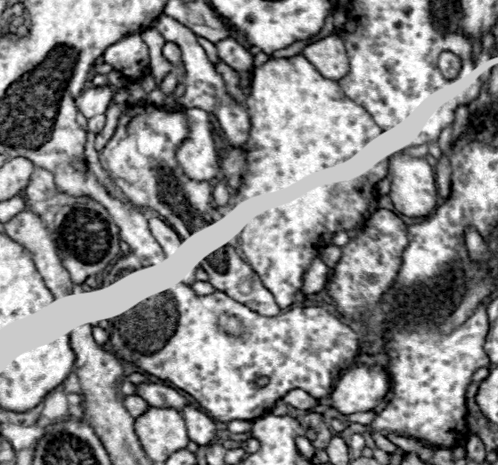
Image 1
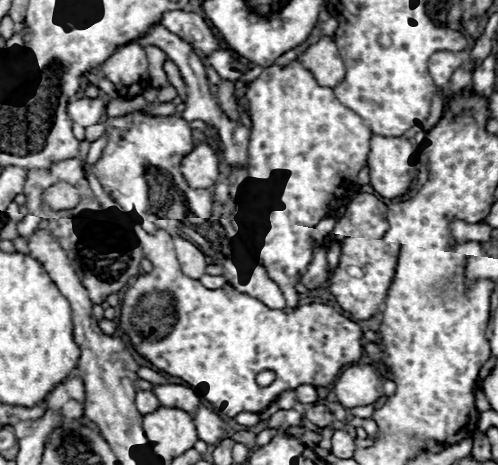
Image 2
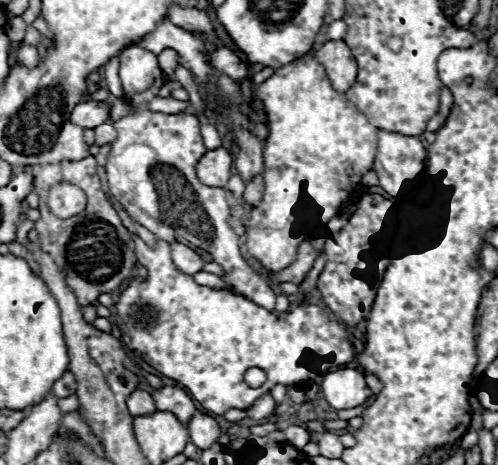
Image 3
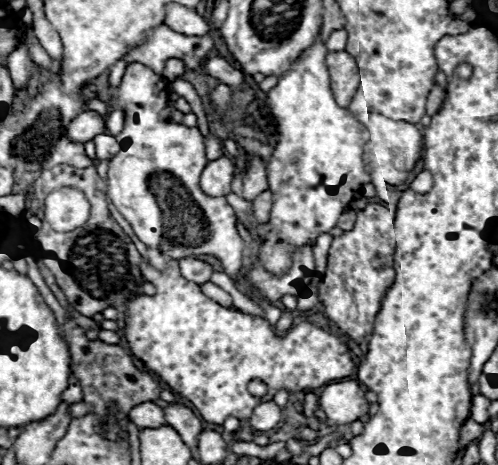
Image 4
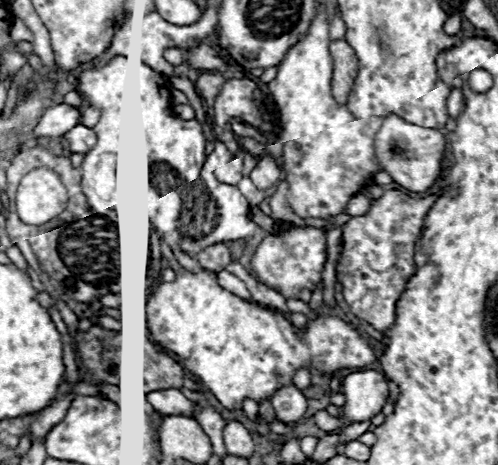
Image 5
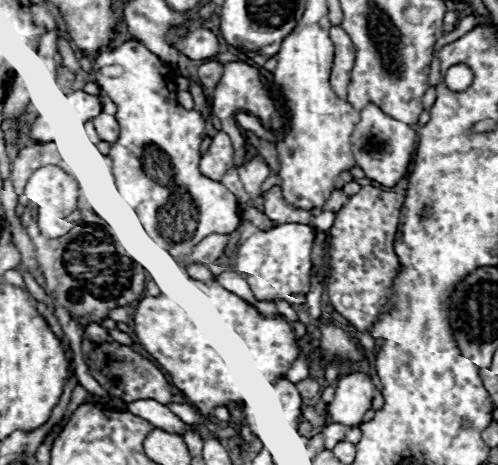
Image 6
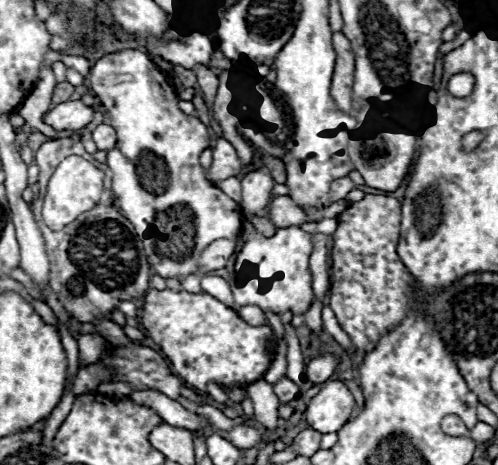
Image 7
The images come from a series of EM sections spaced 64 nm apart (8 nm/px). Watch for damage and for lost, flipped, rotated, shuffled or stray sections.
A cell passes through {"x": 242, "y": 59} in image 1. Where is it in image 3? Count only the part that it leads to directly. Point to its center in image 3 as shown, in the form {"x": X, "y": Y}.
{"x": 222, "y": 59}

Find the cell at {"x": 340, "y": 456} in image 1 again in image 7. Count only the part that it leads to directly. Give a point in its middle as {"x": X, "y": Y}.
{"x": 323, "y": 460}

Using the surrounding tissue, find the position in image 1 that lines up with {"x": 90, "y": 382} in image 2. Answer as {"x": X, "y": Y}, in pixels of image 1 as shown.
{"x": 85, "y": 391}

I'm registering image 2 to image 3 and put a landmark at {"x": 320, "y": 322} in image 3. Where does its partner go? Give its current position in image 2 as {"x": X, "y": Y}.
{"x": 331, "y": 324}

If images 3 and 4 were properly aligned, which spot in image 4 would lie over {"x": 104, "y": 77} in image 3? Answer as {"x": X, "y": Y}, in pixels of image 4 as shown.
{"x": 106, "y": 88}

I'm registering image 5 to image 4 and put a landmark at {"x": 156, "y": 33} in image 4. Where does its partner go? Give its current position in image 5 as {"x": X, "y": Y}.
{"x": 150, "y": 25}

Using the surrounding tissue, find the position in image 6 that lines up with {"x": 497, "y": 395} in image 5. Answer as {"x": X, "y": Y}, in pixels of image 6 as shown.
{"x": 480, "y": 395}

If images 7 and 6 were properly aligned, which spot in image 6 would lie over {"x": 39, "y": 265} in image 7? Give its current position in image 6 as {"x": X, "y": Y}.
{"x": 37, "y": 274}

